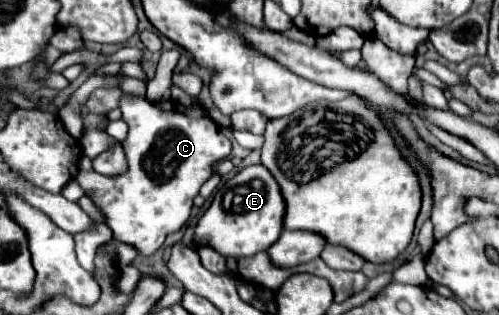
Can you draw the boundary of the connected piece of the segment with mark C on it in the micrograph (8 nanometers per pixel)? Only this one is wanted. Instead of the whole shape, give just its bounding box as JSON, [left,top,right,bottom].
[75,95,231,257]

